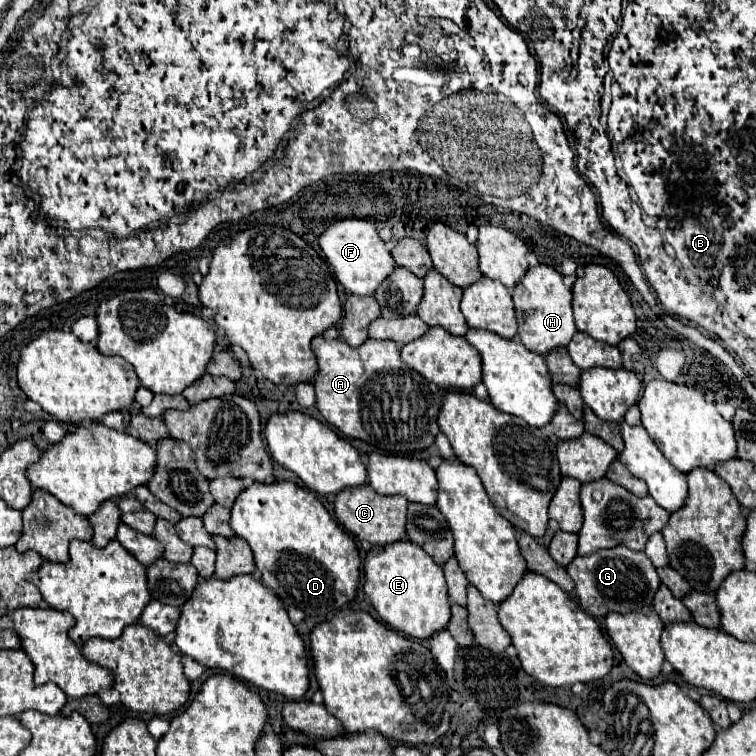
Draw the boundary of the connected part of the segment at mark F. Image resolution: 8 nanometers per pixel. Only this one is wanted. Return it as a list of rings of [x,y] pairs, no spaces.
[[[337,220],[319,238],[319,246],[325,252],[329,264],[335,270],[343,288],[355,296],[373,296],[379,284],[395,270],[395,260],[379,238],[371,220]]]

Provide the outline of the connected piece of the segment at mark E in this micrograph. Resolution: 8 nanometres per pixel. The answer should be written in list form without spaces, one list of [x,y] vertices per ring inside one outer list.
[[[411,540],[387,544],[383,548],[373,546],[365,558],[365,594],[371,598],[379,618],[415,640],[427,640],[445,630],[451,620],[451,602],[447,596],[447,584],[443,568],[431,560]]]

